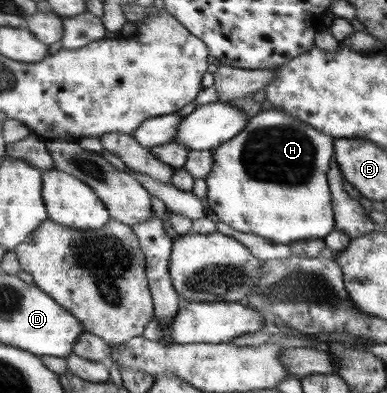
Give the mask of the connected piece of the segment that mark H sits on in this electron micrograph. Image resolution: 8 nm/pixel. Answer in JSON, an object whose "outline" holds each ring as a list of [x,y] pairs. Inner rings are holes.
{"outline":[[[260,111],[233,139],[211,150],[214,167],[204,179],[213,213],[235,231],[260,235],[275,243],[324,238],[336,228],[329,171],[334,157],[334,138],[283,111]]]}

